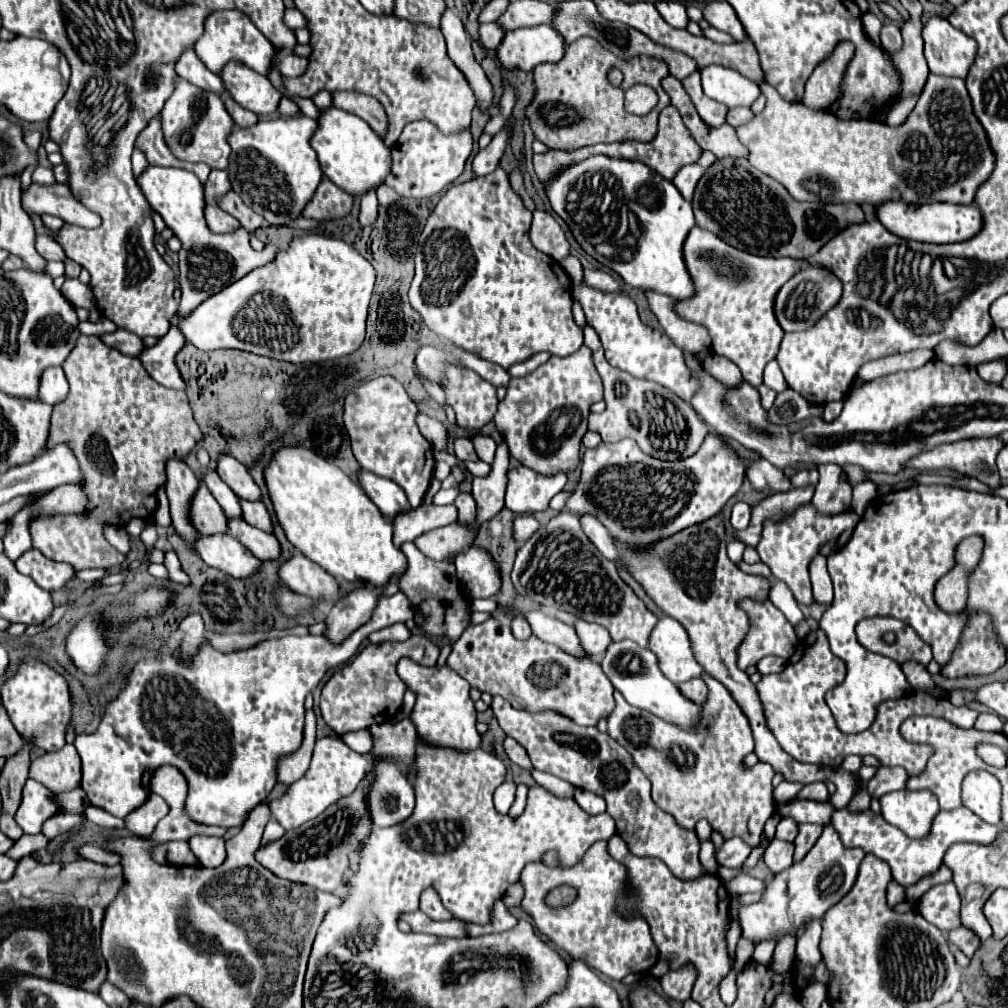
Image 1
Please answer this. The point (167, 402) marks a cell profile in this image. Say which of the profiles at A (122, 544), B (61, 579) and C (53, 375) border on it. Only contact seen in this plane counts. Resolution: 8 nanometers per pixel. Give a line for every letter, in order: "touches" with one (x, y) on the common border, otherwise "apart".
A: touches (105, 537)
B: touches (53, 559)
C: touches (68, 387)

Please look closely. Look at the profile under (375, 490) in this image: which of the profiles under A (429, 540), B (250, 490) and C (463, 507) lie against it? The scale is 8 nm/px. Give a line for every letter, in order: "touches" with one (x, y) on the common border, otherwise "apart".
A: apart
B: apart
C: apart

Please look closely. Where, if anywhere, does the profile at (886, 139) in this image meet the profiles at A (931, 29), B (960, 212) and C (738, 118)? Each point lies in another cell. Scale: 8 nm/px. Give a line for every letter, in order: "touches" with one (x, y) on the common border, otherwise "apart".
A: touches (946, 76)
B: touches (925, 203)
C: touches (746, 122)

